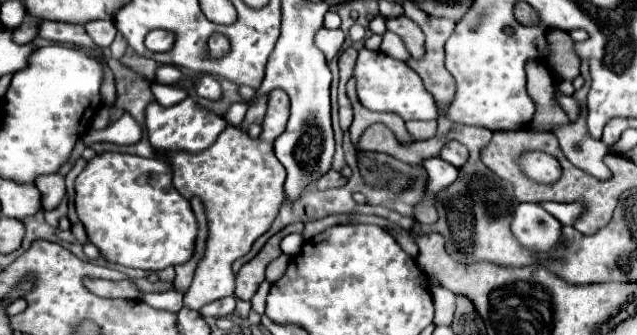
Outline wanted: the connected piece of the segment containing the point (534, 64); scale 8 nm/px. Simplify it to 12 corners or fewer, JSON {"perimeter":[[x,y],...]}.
{"perimeter":[[527,61],[527,93],[537,109],[533,129],[565,125],[553,77]]}

